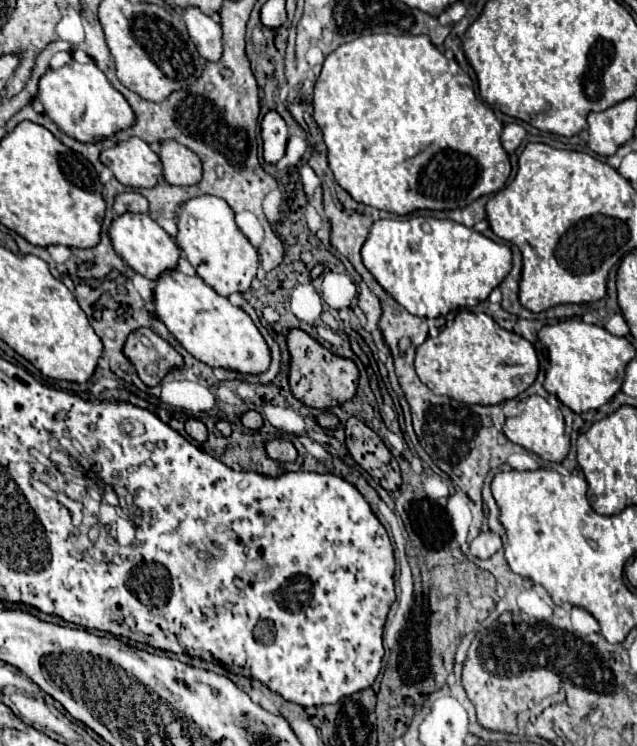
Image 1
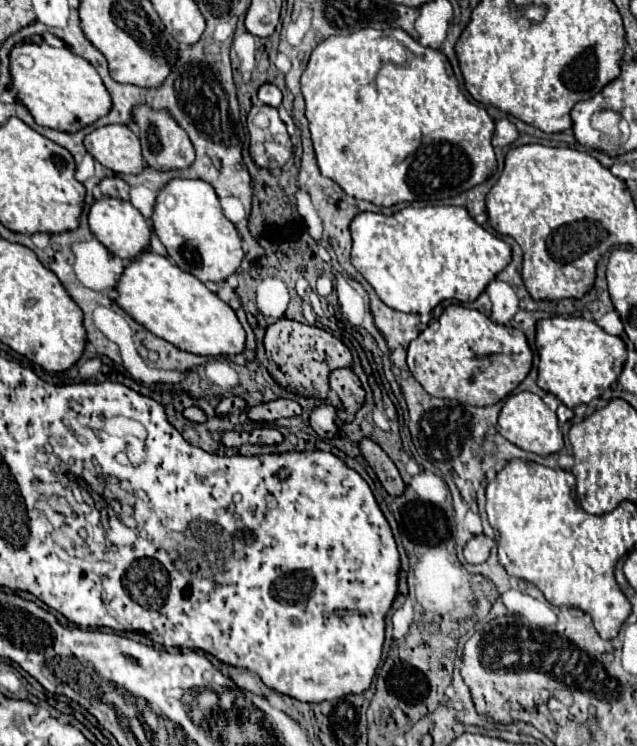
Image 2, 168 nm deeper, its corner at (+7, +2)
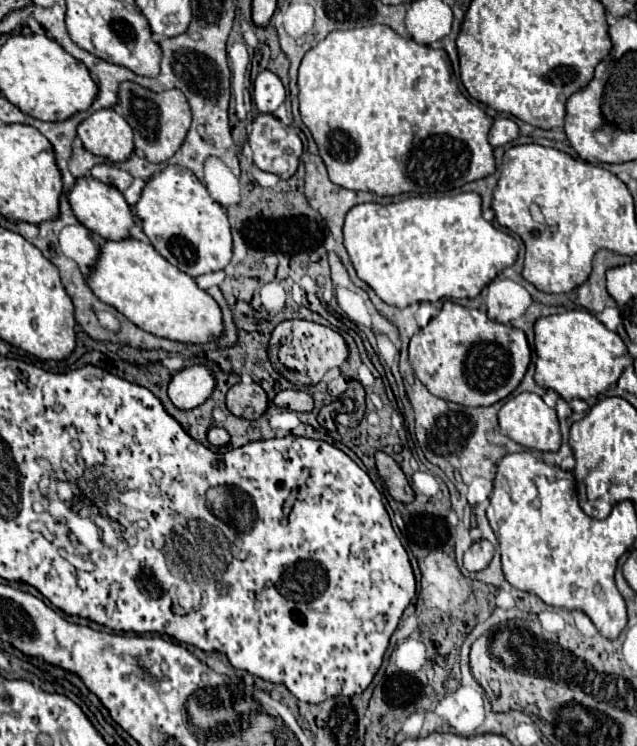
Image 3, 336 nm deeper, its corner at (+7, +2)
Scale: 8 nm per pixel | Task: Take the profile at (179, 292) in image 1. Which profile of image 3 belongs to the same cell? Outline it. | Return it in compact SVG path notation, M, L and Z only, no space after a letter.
M123 238L123 240L107 240L101 246L101 254L87 274L87 286L93 290L93 294L119 310L127 320L131 320L135 326L177 342L191 342L191 344L203 344L203 342L213 342L223 334L223 324L221 324L221 308L217 302L201 288L197 288L195 280L181 272L179 268L171 266L151 244L143 244L135 238Z

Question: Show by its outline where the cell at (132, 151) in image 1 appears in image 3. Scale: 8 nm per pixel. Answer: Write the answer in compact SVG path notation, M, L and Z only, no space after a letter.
M113 108L89 114L77 126L77 136L89 152L113 162L127 160L133 152L133 130Z

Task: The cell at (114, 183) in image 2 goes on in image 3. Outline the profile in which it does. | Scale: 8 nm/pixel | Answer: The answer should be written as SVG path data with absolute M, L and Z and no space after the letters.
M97 164L97 166L93 166L91 168L91 176L101 180L101 182L105 182L105 184L109 184L109 186L115 186L121 192L125 188L129 188L131 182L133 182L133 176L129 172L117 168L113 164Z

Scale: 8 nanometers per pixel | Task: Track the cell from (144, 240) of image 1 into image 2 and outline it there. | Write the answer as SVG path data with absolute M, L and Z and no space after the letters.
M107 196L95 200L95 204L89 210L89 226L101 244L105 244L113 254L117 254L127 262L129 258L137 258L141 250L149 250L151 224L145 218L141 218L141 214L137 214L137 208L133 208L131 202L121 202L117 198L107 198Z

